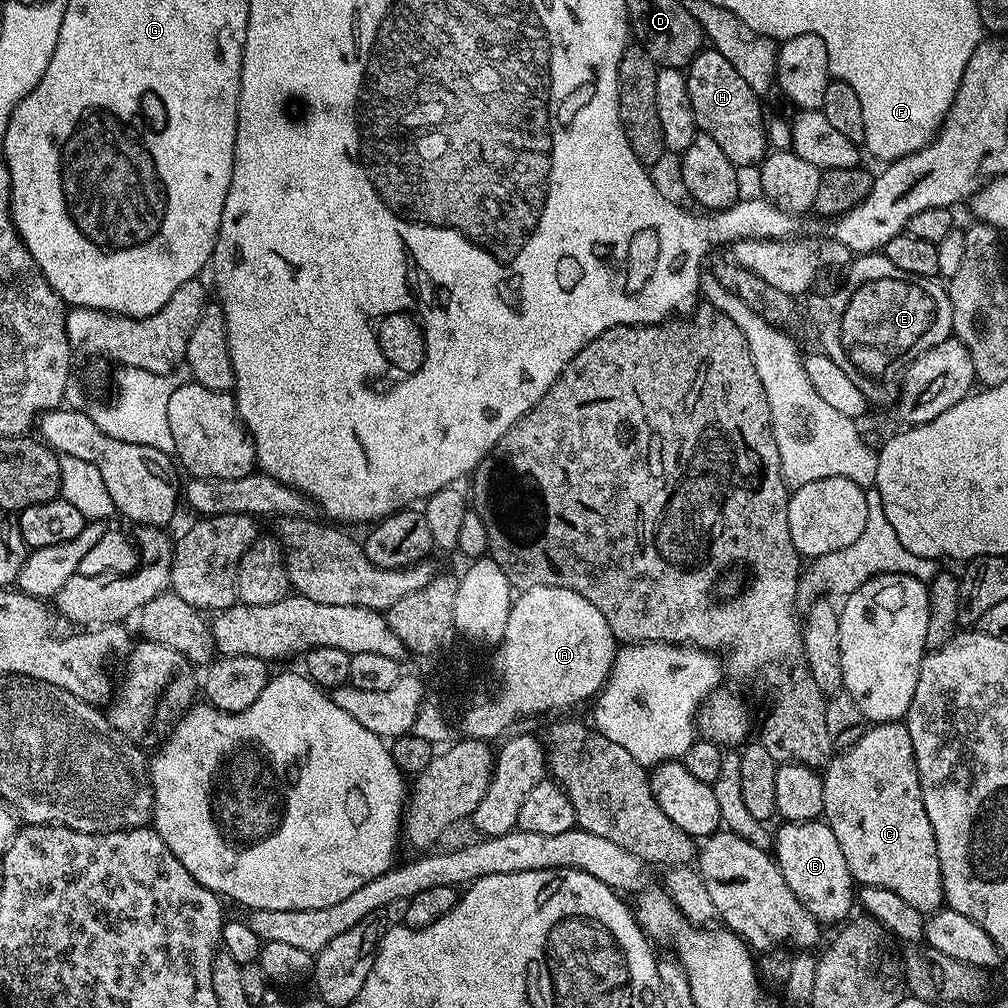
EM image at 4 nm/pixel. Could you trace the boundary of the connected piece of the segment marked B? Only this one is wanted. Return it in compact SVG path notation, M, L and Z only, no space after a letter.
M823 819L797 824L784 822L779 826L781 828L774 832L774 859L780 865L782 878L786 878L786 886L794 890L794 898L798 898L821 925L839 925L847 921L852 904L854 908L854 881L846 866L842 846L838 846L838 838L834 838L834 830L830 830Z

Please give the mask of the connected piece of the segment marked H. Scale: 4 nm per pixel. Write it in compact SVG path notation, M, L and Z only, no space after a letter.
M711 46L701 50L688 64L686 75L690 106L694 106L697 129L703 135L714 138L714 142L718 142L718 147L722 149L722 154L726 154L732 164L759 165L769 147L765 132L766 115L760 109L761 97L746 84L742 75L734 70L734 66Z

